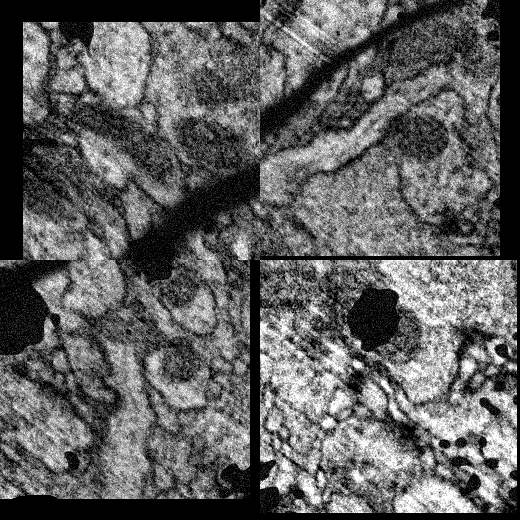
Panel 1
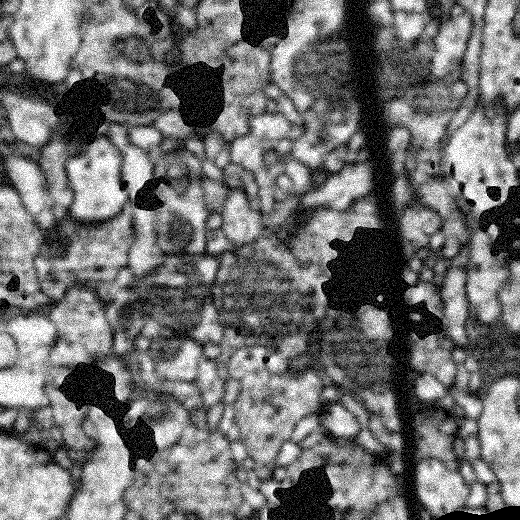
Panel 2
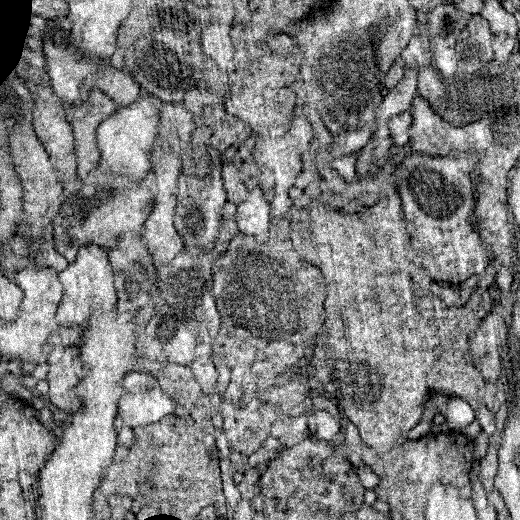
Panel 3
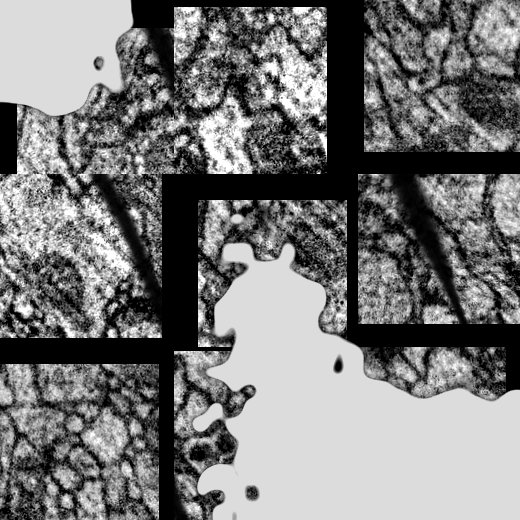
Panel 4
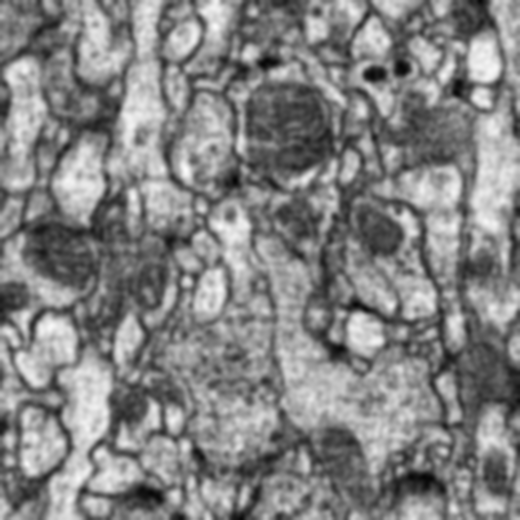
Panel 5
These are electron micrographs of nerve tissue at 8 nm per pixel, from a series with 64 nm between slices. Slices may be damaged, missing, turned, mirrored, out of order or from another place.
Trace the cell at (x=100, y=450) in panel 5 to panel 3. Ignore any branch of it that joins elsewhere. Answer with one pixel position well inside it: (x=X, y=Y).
(x=145, y=402)

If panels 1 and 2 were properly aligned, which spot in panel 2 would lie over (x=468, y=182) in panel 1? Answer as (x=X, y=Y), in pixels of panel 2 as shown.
(x=418, y=218)

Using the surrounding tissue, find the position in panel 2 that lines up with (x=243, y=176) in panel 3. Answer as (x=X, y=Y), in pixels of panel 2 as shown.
(x=224, y=187)

